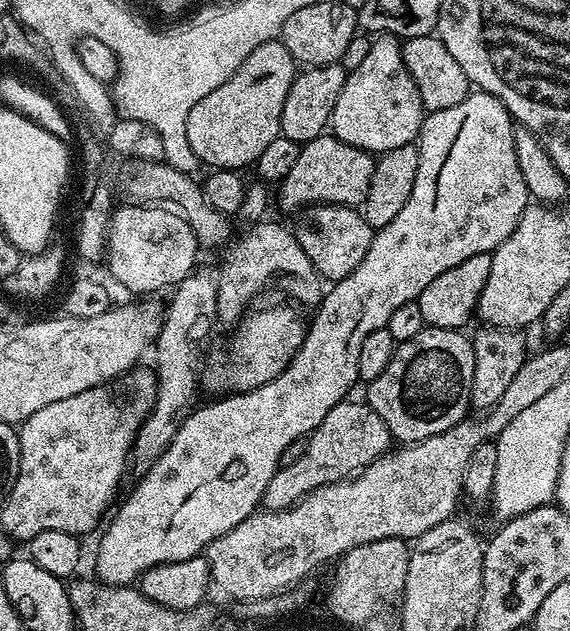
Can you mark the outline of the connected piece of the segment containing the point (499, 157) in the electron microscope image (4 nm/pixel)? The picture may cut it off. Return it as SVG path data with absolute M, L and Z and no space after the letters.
M472 92L467 95L465 100L461 100L461 104L453 104L453 108L445 108L444 110L432 110L424 117L423 127L419 129L417 139L419 148L417 180L413 180L413 192L409 192L409 200L405 200L405 208L401 208L401 212L397 212L397 216L393 216L393 220L389 224L385 224L385 228L375 231L375 238L369 244L369 252L365 252L365 260L361 260L361 264L357 264L357 268L353 268L353 272L349 272L349 276L334 283L324 293L317 307L319 315L312 322L309 322L303 336L303 345L291 357L291 362L287 365L286 370L281 371L273 380L269 380L249 392L244 394L231 392L226 396L219 396L223 398L209 403L208 406L201 407L202 405L200 405L198 408L192 409L191 413L179 423L169 448L165 448L163 455L153 463L146 474L138 479L139 483L136 484L135 491L128 496L123 507L119 510L119 515L112 520L107 531L104 532L103 539L99 542L99 551L95 554L95 570L99 573L96 574L98 581L108 586L131 586L144 570L160 566L163 562L180 562L200 557L206 551L207 545L213 540L217 540L217 536L225 536L225 532L237 528L237 524L241 524L241 520L245 520L260 509L265 488L269 488L269 480L273 480L273 476L279 471L279 467L284 461L283 453L299 437L302 439L304 436L312 434L317 428L317 424L321 424L321 420L325 420L325 416L329 416L329 408L344 401L350 395L347 393L354 388L355 382L360 381L357 360L361 357L361 344L365 344L365 336L369 336L369 332L384 329L389 316L393 316L393 312L397 312L397 308L401 308L401 304L409 304L418 300L421 292L425 292L425 288L429 288L429 284L433 280L437 280L437 276L441 276L441 272L449 272L449 268L461 264L461 260L469 260L469 256L491 254L510 236L513 228L517 228L521 216L527 211L529 195L525 188L525 179L521 176L521 168L517 165L517 148L513 140L515 128L516 123L512 119L511 113L507 111L505 103L497 100L491 94L482 92Z

